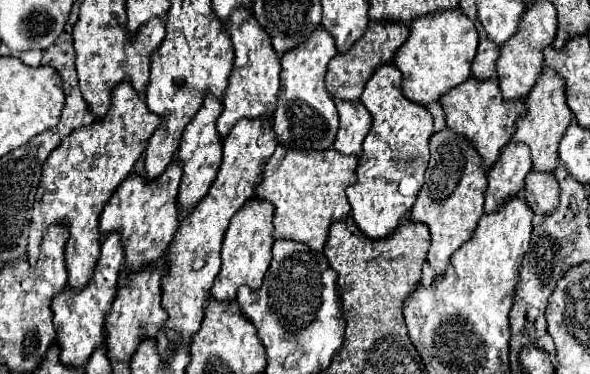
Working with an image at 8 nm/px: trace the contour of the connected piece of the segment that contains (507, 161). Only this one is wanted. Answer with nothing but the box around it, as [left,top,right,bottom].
[485,142,531,212]

